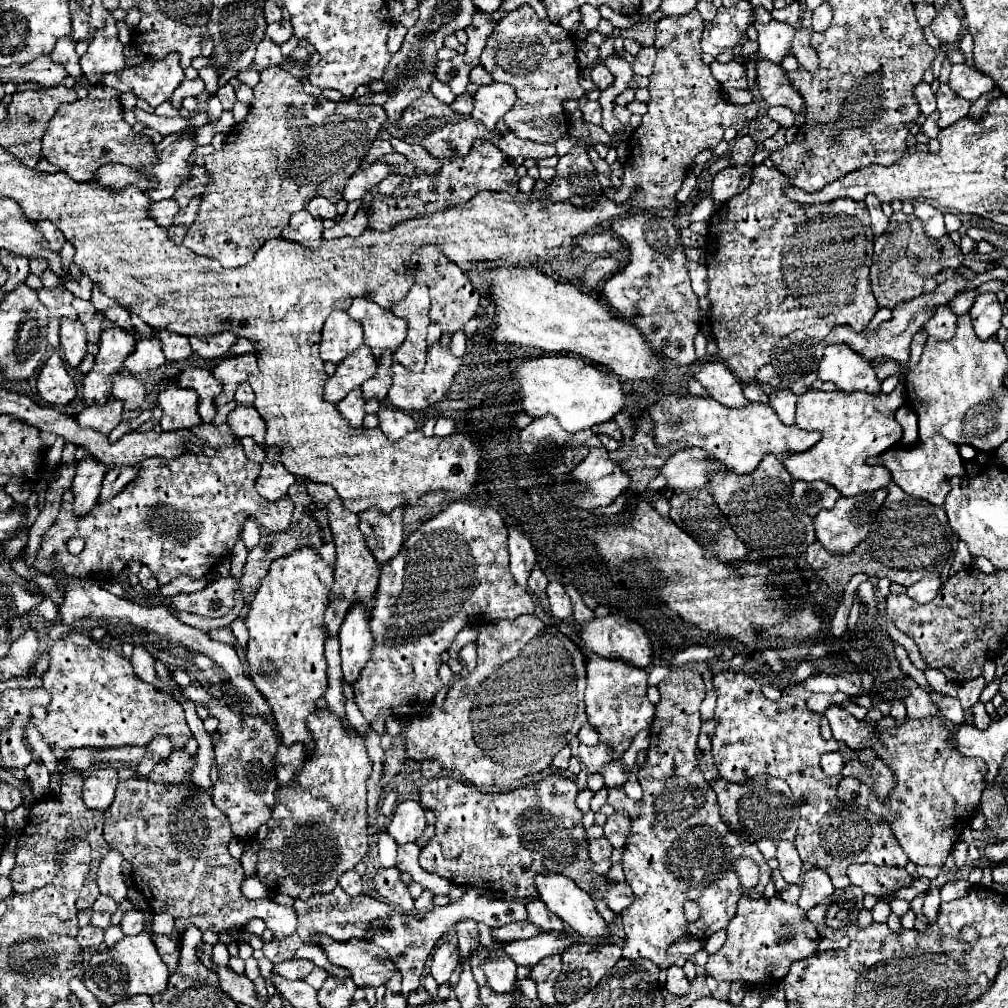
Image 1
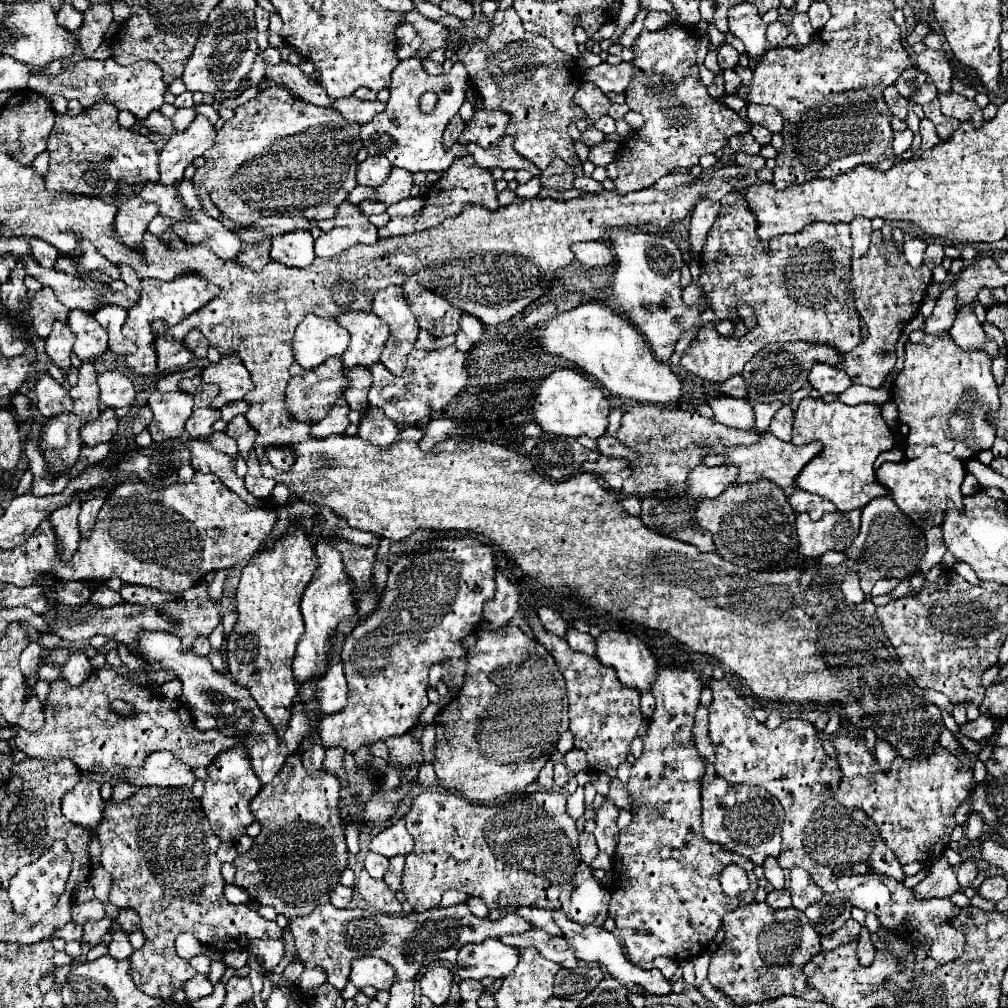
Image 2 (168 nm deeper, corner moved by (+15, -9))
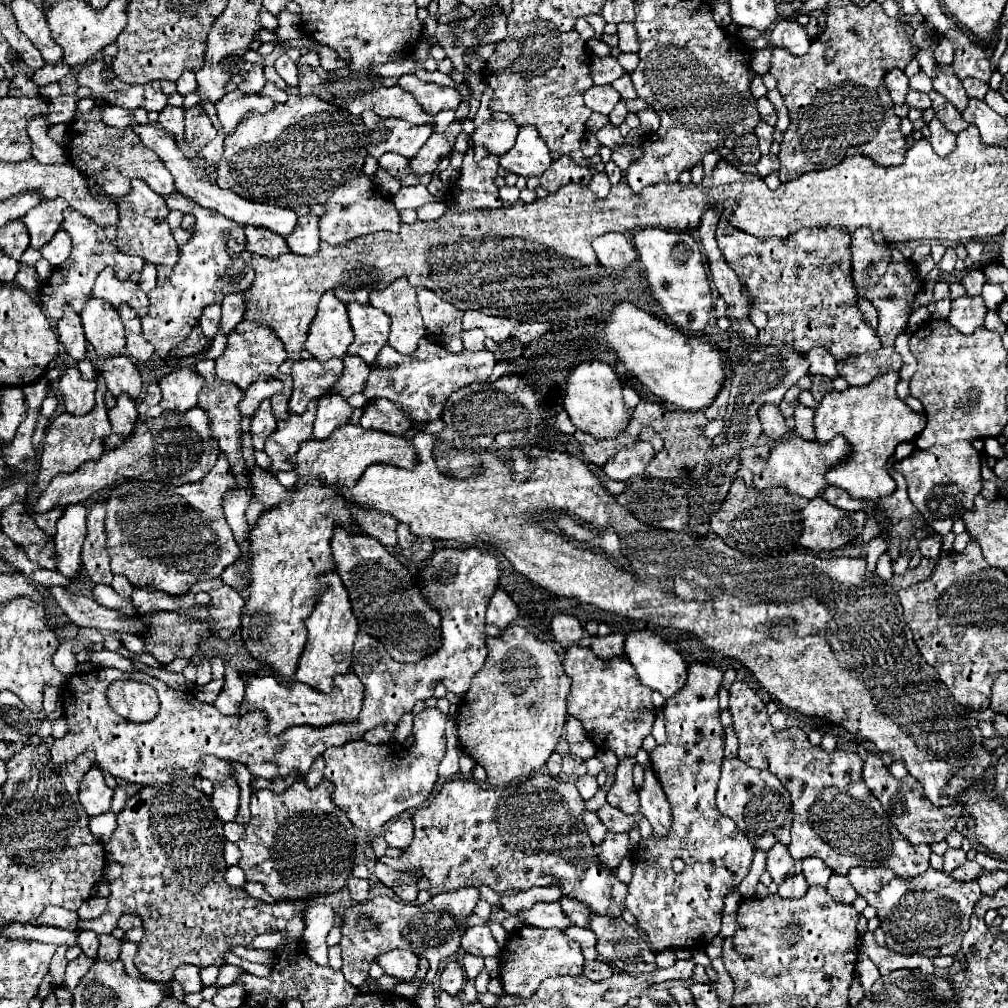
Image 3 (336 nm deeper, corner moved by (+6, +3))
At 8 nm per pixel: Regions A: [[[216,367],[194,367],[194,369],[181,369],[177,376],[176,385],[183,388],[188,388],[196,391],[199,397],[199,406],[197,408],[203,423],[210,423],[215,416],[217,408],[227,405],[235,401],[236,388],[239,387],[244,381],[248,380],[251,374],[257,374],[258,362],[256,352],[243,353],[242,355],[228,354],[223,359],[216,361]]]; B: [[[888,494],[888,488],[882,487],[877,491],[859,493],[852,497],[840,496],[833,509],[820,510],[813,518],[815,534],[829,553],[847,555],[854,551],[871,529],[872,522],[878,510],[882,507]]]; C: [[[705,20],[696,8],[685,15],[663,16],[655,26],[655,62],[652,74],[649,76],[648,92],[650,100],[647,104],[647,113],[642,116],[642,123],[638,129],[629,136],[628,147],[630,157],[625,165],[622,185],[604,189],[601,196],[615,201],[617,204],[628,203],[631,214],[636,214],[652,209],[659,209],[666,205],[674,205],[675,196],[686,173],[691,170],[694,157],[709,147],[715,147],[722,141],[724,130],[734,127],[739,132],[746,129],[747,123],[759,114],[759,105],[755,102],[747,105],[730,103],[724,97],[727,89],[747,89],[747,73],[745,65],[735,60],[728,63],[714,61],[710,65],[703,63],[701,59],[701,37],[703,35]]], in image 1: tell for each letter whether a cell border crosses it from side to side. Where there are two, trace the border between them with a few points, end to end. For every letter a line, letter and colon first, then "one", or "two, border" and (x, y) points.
A: two, border (211, 367), (210, 371), (221, 382), (221, 390), (214, 398), (214, 404), (217, 407)
B: one
C: two, border (709, 65), (713, 78), (724, 90)

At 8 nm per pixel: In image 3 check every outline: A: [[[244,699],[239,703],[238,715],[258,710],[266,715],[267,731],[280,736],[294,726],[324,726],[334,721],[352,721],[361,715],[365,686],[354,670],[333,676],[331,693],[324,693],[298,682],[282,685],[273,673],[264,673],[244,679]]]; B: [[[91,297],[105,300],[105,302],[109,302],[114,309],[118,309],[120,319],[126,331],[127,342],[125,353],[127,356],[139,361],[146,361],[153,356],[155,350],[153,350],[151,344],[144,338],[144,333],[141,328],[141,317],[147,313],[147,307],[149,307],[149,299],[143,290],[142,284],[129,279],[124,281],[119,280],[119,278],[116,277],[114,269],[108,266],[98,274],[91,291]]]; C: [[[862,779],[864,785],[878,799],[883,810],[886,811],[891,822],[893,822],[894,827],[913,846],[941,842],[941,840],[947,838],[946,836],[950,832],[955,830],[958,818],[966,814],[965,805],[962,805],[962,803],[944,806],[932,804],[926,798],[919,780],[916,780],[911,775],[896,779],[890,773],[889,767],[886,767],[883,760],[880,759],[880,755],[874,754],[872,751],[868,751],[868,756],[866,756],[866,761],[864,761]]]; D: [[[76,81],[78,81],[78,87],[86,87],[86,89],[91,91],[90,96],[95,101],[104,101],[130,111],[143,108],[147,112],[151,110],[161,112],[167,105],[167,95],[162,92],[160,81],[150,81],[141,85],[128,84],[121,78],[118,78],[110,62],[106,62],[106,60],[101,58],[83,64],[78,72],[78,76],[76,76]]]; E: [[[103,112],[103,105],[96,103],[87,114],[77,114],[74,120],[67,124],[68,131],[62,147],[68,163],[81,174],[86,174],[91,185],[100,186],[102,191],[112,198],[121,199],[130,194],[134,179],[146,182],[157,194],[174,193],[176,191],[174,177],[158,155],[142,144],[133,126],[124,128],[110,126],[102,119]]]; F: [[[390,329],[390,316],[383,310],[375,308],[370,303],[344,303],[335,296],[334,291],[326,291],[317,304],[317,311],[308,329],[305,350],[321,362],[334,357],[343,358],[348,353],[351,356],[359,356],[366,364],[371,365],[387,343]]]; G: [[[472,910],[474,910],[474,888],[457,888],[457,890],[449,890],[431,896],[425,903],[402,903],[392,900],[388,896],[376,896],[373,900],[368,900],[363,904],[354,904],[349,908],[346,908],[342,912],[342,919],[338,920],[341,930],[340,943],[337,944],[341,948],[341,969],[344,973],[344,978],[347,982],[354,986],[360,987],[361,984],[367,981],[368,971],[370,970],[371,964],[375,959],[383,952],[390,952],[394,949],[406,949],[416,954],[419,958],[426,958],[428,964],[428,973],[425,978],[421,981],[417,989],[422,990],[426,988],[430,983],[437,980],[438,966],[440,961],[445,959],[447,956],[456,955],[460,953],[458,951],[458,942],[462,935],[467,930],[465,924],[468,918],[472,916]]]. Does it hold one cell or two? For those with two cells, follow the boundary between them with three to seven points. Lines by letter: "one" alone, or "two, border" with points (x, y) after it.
A: one
B: two, border (118, 309), (124, 303), (127, 303), (140, 317)
C: one
D: one
E: one
F: two, border (347, 303), (347, 318), (354, 335), (347, 348), (347, 352)
G: one

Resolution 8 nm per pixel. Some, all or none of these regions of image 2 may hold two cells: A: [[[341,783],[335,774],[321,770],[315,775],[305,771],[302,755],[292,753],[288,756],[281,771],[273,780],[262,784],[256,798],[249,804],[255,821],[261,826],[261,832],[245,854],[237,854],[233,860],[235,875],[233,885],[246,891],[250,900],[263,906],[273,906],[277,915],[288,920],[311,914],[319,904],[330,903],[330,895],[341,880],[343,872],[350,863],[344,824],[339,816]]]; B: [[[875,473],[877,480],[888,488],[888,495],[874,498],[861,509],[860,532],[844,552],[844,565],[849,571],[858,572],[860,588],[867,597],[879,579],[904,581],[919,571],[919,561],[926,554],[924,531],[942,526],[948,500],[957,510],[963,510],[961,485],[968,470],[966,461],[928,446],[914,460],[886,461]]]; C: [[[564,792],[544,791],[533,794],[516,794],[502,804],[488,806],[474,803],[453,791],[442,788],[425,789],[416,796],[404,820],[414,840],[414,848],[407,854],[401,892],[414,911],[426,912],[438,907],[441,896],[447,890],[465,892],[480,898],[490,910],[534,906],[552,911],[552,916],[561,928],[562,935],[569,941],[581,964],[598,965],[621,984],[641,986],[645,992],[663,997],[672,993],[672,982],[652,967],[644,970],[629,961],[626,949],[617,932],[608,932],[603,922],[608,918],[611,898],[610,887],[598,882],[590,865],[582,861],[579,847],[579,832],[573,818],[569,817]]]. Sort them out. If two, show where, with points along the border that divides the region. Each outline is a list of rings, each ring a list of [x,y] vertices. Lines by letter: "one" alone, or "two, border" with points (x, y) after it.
A: one
B: two, border (888, 494), (894, 503), (923, 531)
C: two, border (552, 911), (559, 910), (580, 925), (592, 924), (602, 927)

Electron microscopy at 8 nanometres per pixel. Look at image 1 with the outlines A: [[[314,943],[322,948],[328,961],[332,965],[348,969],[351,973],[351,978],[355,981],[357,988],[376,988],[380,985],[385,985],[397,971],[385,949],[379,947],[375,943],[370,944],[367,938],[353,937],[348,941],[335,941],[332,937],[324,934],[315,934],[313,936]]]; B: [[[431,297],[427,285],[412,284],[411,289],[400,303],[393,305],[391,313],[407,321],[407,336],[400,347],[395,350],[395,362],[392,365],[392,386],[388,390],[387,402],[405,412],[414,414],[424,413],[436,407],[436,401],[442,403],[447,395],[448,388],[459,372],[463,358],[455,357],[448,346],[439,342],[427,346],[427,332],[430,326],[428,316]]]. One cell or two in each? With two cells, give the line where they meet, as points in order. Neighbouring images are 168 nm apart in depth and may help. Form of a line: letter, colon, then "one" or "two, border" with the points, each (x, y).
A: one
B: two, border (429, 347), (424, 358), (424, 366), (418, 371), (412, 371), (400, 362), (395, 362)

